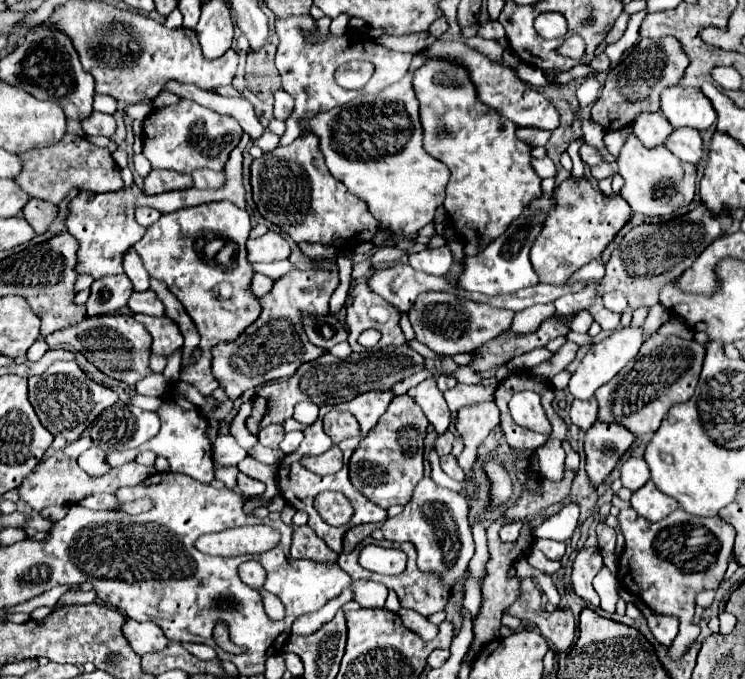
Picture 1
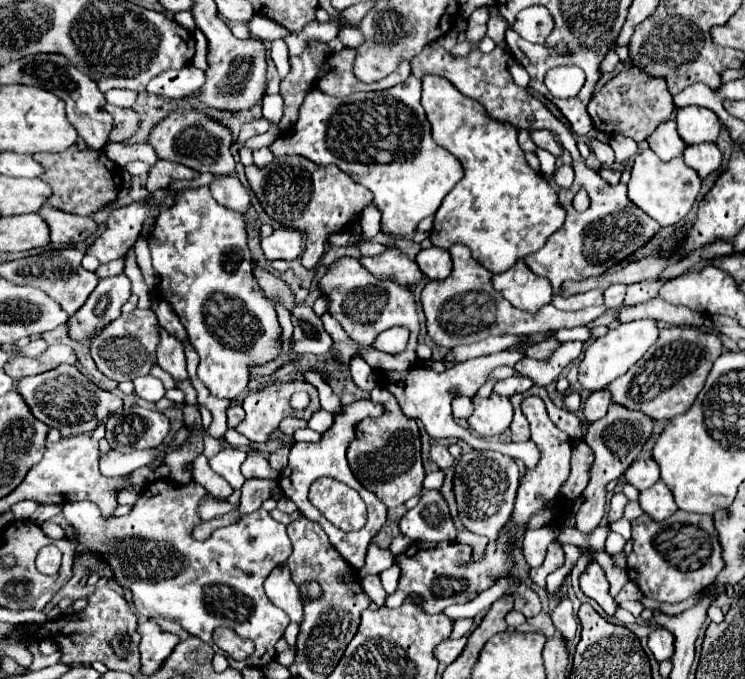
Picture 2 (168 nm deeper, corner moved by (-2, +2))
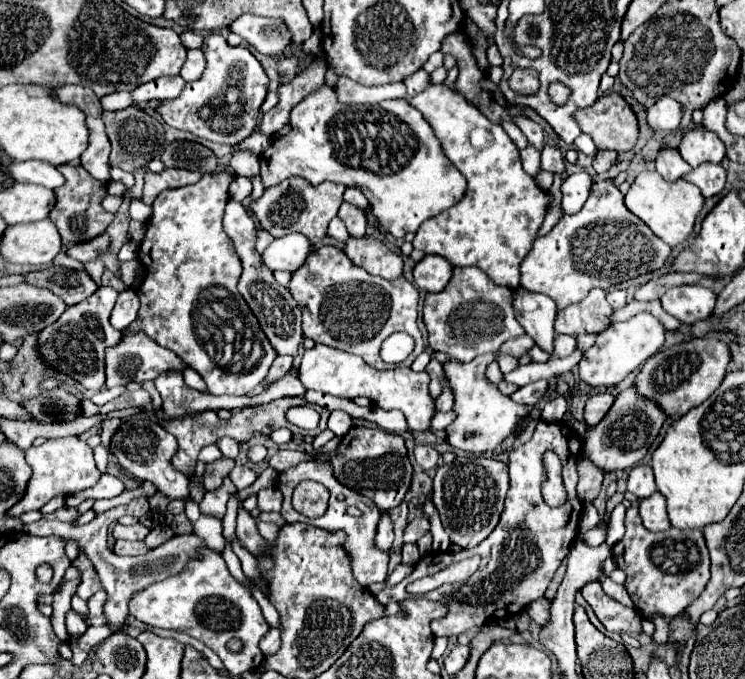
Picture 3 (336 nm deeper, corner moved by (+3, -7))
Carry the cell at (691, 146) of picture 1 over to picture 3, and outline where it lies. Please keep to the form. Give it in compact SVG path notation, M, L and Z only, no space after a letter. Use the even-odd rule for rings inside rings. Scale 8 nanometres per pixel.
M698 165L698 169L692 169L684 179L700 187L704 197L712 197L724 189L726 169L722 165Z

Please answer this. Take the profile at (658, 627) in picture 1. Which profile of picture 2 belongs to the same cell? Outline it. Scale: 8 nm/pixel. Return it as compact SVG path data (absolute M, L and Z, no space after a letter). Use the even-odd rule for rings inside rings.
M657 628L651 632L649 636L649 650L653 652L657 662L669 660L673 656L673 640L671 640L671 632L667 632L665 628Z

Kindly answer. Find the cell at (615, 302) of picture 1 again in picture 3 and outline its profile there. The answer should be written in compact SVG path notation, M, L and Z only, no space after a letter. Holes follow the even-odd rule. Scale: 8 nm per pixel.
M620 289L608 292L606 299L614 310L621 309L627 304L626 292Z

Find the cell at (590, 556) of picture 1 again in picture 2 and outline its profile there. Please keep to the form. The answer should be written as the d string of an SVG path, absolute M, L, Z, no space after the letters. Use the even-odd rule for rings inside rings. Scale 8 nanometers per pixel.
M589 564L587 570L581 574L579 582L581 582L581 590L585 592L585 596L593 598L609 616L615 614L617 602L609 594L609 582L605 578L603 568L599 568L599 564Z

